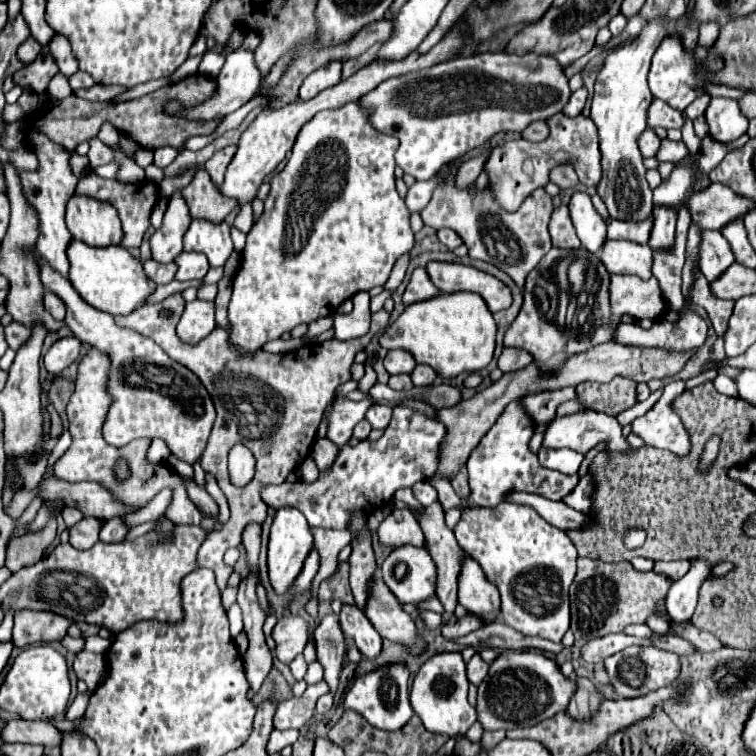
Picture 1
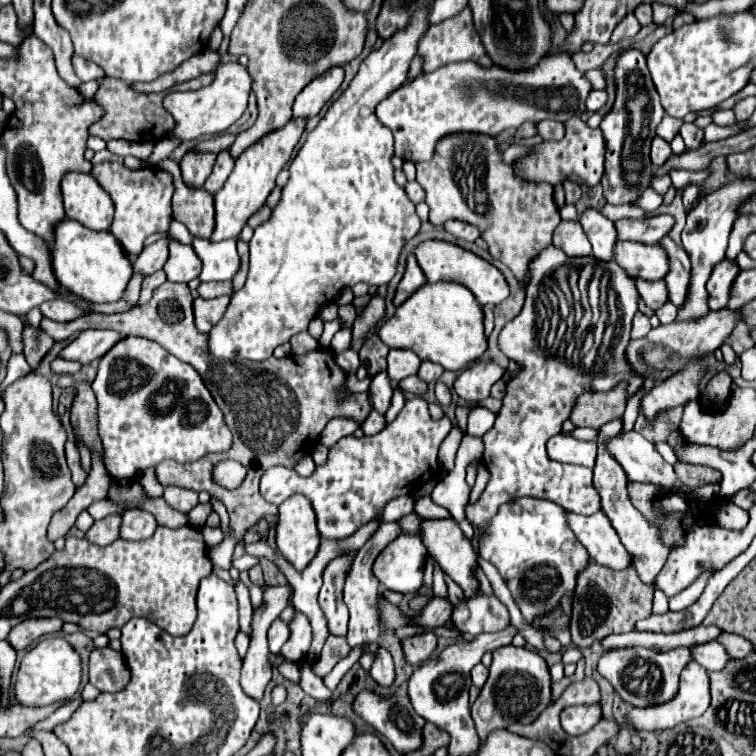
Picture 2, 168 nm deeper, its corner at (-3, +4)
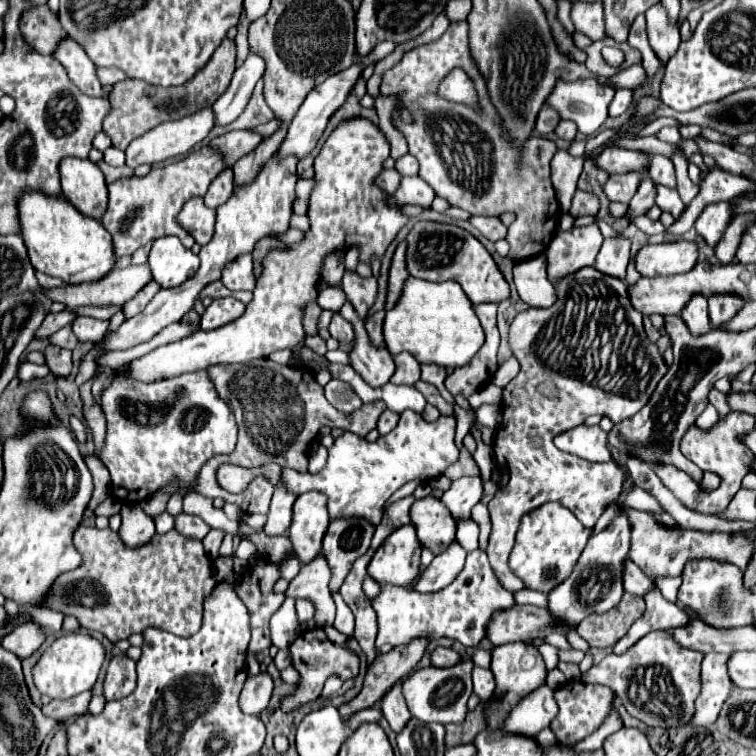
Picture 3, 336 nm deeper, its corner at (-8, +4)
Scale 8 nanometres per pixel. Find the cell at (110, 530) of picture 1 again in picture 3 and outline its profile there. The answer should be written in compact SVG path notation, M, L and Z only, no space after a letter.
M163 513L163 515L155 517L155 527L157 527L157 533L163 535L175 527L175 519L169 513Z

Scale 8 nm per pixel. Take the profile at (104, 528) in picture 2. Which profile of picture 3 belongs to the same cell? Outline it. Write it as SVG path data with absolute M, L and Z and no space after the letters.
M123 505L121 519L123 525L119 529L119 537L129 547L141 547L155 537L155 523L139 505Z

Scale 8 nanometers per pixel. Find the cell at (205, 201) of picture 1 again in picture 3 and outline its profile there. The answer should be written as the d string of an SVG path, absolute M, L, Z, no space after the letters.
M191 199L183 205L181 213L177 215L177 223L193 235L195 243L205 245L213 237L213 227L215 227L215 211L205 207L203 199Z

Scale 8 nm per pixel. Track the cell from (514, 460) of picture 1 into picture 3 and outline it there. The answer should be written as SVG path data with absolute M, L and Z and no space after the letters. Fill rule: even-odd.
M587 267L575 275L569 275L569 279L563 279L555 289L559 299L553 307L549 309L531 307L519 313L511 323L511 333L509 333L509 343L513 355L521 363L521 373L503 389L503 407L501 407L503 419L501 427L497 429L497 441L493 447L495 463L501 471L501 481L499 481L499 491L489 503L493 529L489 537L487 555L495 571L495 577L511 593L525 589L525 583L509 571L509 555L515 545L515 533L519 529L523 515L531 513L543 503L557 501L571 513L575 513L575 517L585 527L591 529L605 511L605 503L617 501L623 481L627 479L627 467L621 467L617 461L611 459L607 463L591 463L587 459L563 453L553 445L553 437L565 429L581 425L593 413L605 415L613 423L621 423L623 419L633 417L647 405L657 383L667 373L667 363L659 347L651 343L645 335L641 321L643 317L637 315L637 311L633 311L633 305L629 303L625 283L601 275L597 269ZM547 385L551 385L555 395L547 397L541 393L539 387Z

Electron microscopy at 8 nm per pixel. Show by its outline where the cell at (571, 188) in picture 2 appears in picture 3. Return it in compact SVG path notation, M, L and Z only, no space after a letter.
M577 191L569 209L569 215L573 217L581 217L581 215L597 215L599 211L599 199L593 193L585 193L585 191Z

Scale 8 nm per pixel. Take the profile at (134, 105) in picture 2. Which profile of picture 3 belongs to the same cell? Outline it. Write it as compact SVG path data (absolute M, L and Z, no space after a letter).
M223 39L219 49L213 53L213 59L207 63L205 71L199 71L189 83L181 87L153 87L137 79L127 79L125 83L117 83L117 87L111 89L109 97L111 109L103 119L103 131L111 137L113 147L125 151L133 139L141 137L149 129L165 121L183 119L207 105L213 105L215 99L219 99L227 91L233 71L235 71L235 43L231 39Z

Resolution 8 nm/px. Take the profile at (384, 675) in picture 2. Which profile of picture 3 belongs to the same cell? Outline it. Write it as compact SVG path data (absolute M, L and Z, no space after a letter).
M397 683L397 687L393 687L393 691L389 691L389 695L385 695L385 699L381 701L381 711L395 733L401 733L403 727L409 723L411 715L409 715L409 709L405 707L405 699L401 695L401 683Z

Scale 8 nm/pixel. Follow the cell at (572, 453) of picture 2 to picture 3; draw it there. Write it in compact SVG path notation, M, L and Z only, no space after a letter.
M579 425L569 431L563 431L555 437L557 449L589 459L589 461L605 461L611 459L611 451L607 449L607 433L595 425Z

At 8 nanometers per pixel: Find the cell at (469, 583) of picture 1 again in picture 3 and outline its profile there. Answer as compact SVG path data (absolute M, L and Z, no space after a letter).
M427 495L413 503L409 515L421 545L435 555L443 551L443 545L449 545L455 539L457 523L441 499Z

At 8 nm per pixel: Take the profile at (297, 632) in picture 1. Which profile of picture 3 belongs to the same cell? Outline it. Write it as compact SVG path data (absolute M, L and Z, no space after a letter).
M321 627L301 631L299 637L289 645L289 651L291 651L293 667L299 671L301 679L299 679L297 689L291 695L285 695L281 699L281 711L283 713L291 713L309 701L315 701L321 695L321 689L329 677L337 675L341 681L347 681L347 679L355 679L359 673L359 655L345 645L337 647L335 643L331 643Z

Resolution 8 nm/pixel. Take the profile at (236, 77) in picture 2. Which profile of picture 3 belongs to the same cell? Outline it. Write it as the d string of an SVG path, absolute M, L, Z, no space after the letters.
M205 107L205 111L197 111L197 113L189 115L189 119L163 123L163 125L155 127L153 131L147 131L145 135L141 135L139 139L129 143L129 147L125 149L125 155L127 155L125 163L127 163L127 167L135 169L139 165L155 165L155 163L163 163L167 159L173 159L177 155L185 155L197 143L201 143L211 129L213 129L213 111L211 111L211 107Z

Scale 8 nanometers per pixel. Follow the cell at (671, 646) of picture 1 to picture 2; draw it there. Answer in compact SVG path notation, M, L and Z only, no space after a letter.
M708 641L708 643L700 643L696 647L690 647L690 653L692 653L694 661L698 661L708 671L722 669L726 665L726 661L730 659L718 641Z

